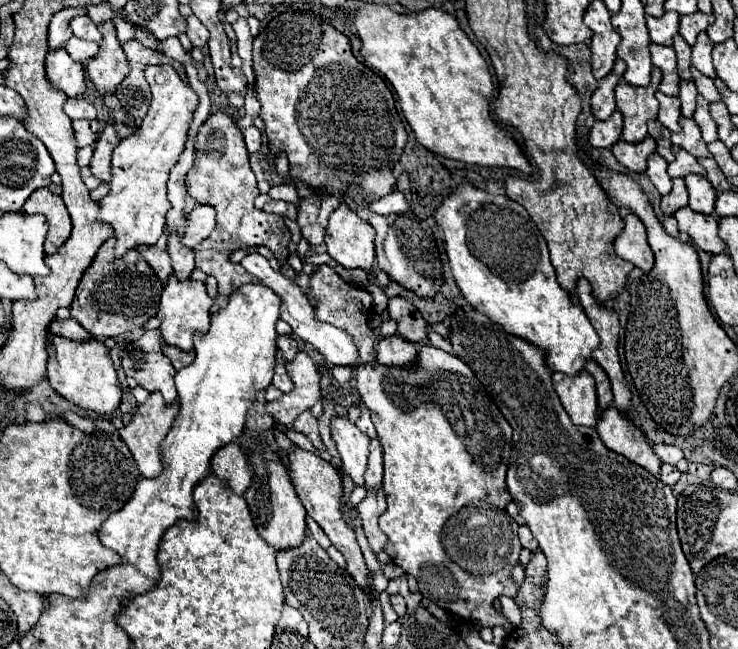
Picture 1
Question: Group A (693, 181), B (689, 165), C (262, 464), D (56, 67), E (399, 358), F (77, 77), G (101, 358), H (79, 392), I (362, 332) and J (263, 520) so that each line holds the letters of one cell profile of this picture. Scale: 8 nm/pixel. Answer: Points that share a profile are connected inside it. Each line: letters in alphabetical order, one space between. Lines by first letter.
A
B
C J
D F
E
G H
I

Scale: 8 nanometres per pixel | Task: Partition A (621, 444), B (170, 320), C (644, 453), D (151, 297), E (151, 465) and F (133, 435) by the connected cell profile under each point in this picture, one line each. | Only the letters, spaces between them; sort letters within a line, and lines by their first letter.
A C
B
D
E F

